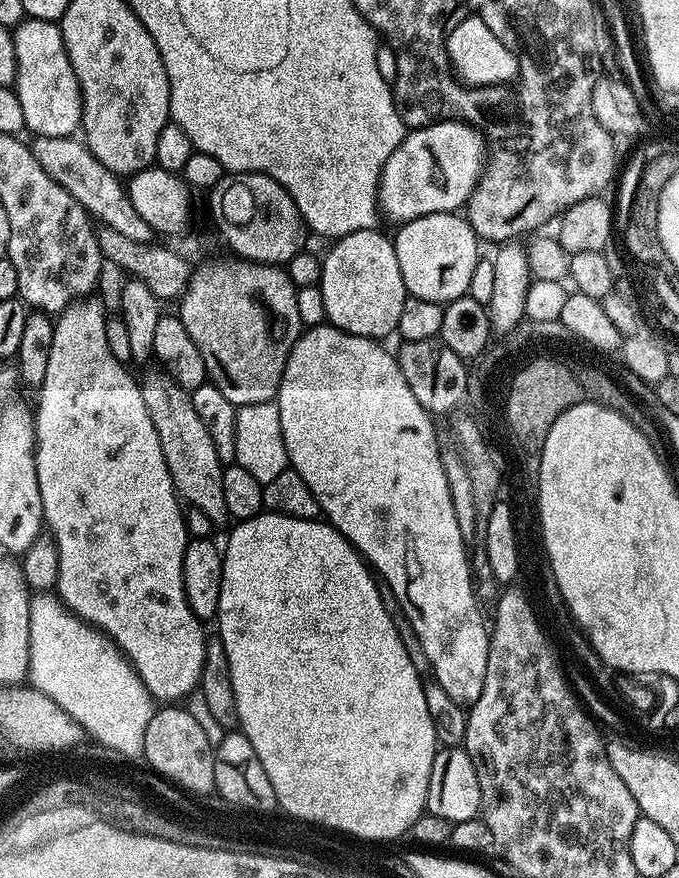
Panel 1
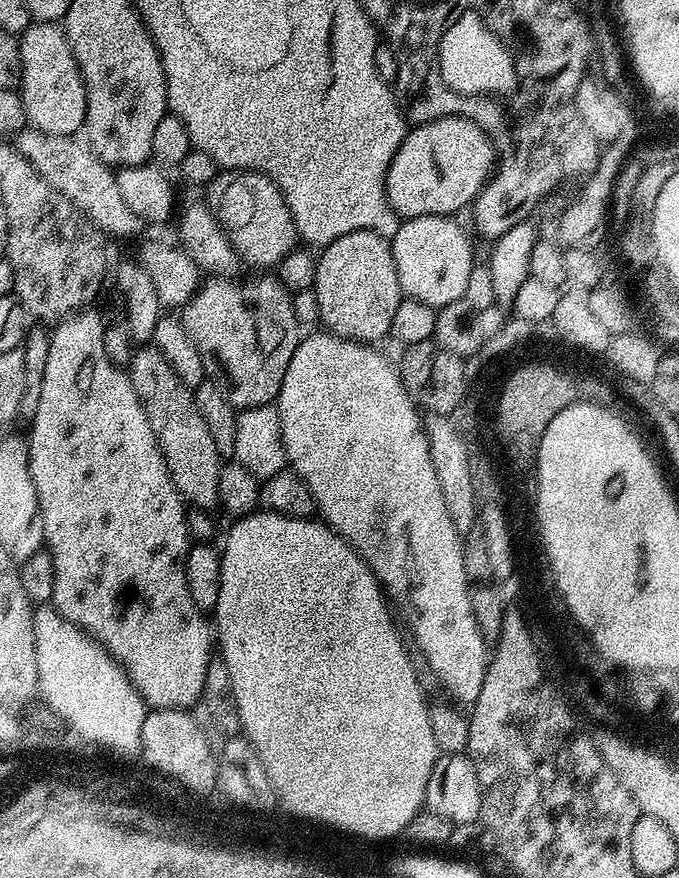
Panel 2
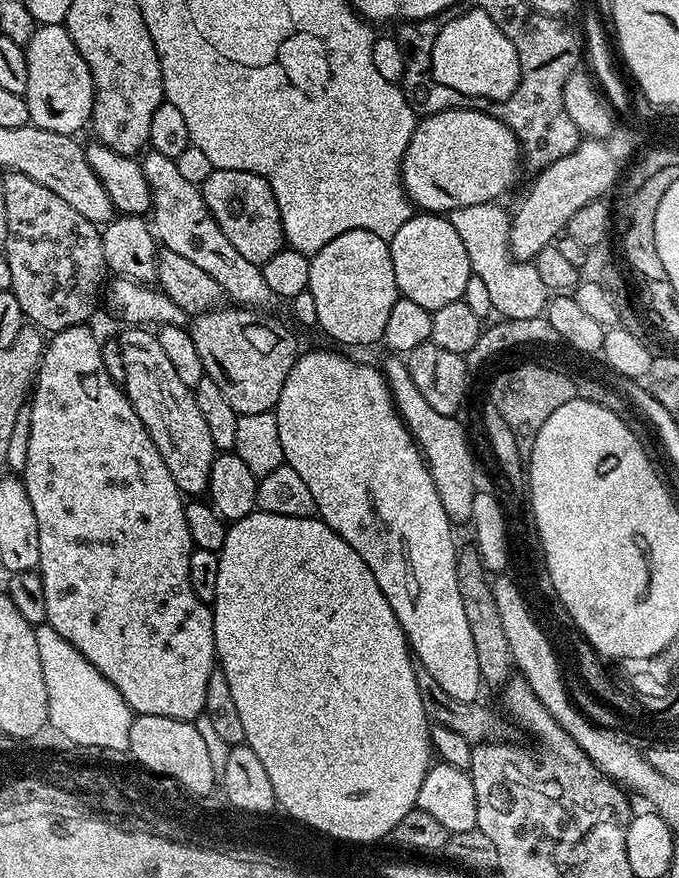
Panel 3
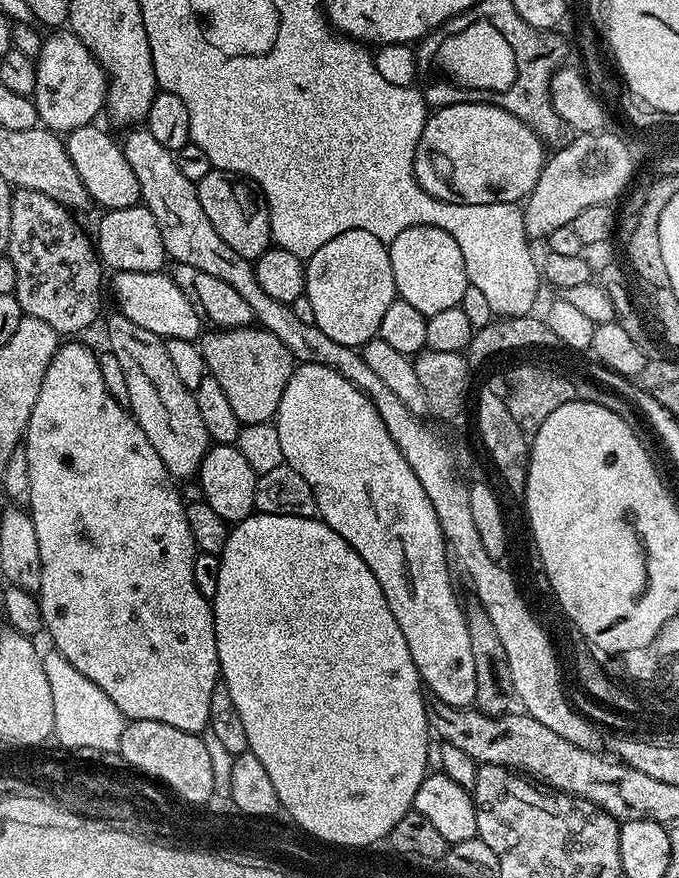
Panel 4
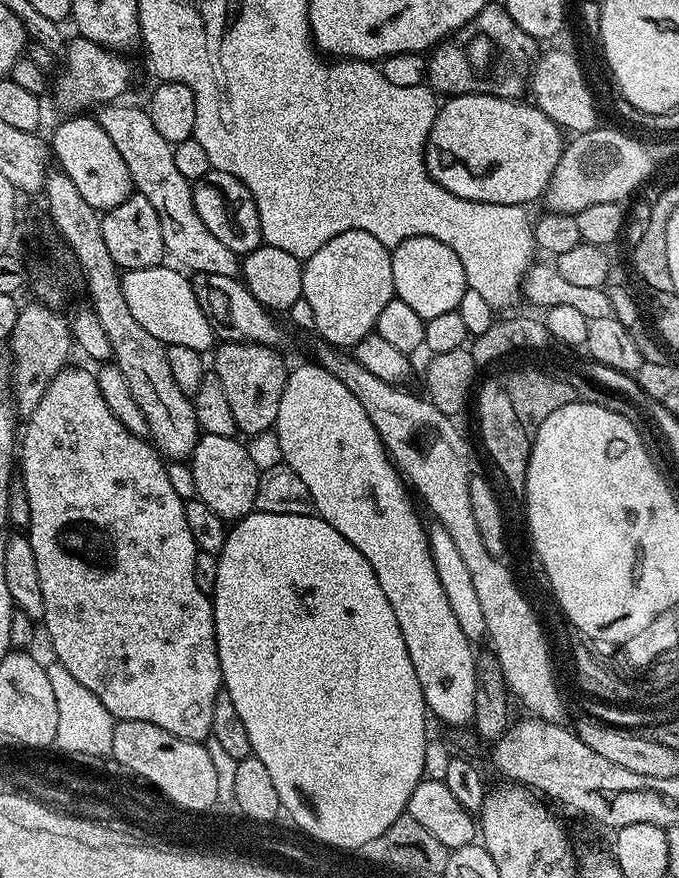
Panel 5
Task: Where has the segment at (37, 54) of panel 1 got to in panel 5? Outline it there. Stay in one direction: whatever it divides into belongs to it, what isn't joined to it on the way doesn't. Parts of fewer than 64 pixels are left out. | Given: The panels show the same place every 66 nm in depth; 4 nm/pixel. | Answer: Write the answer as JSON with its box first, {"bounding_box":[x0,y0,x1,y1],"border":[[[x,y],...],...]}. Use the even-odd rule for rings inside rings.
{"bounding_box":[54,34,132,114],"border":[[[79,34],[67,41],[62,57],[64,69],[61,70],[60,77],[54,80],[56,100],[65,108],[65,113],[80,114],[85,110],[92,110],[88,108],[111,104],[123,97],[120,95],[127,90],[128,83],[132,80],[132,68],[120,56],[123,55],[119,51],[98,46],[98,42],[90,42]]]}

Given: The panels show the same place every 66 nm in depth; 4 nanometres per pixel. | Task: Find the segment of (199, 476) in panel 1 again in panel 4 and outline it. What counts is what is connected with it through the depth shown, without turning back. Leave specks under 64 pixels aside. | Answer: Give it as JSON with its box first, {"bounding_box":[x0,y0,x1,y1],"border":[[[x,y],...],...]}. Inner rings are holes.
{"bounding_box":[107,314,210,481],"border":[[[113,314],[108,320],[107,351],[113,352],[122,365],[126,377],[126,404],[132,417],[142,426],[150,446],[158,450],[162,466],[177,481],[188,480],[197,475],[202,458],[208,453],[210,441],[206,425],[198,411],[195,391],[178,382],[178,373],[166,354],[166,343],[158,334],[150,334],[143,326],[134,326],[124,316]]]}

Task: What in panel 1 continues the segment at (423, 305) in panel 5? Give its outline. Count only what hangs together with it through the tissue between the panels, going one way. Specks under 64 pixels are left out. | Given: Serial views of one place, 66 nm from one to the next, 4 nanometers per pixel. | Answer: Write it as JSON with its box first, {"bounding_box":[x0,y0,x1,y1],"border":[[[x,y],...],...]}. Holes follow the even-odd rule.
{"bounding_box":[394,212,478,305],"border":[[[456,212],[430,214],[399,225],[398,231],[400,233],[394,236],[398,270],[402,270],[402,282],[409,296],[445,305],[467,293],[470,274],[474,274],[478,259],[478,237],[463,215]]]}

